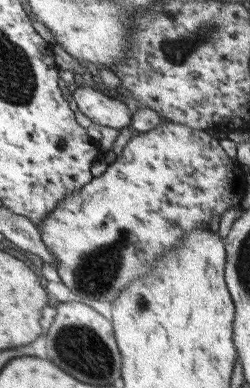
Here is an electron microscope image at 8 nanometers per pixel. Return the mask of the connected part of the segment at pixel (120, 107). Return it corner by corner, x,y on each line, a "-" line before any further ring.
78,87
76,94
73,94
73,102
77,104
78,110
90,118
90,123
112,128
118,132
120,128
126,128
132,118
128,112
128,105
94,88

